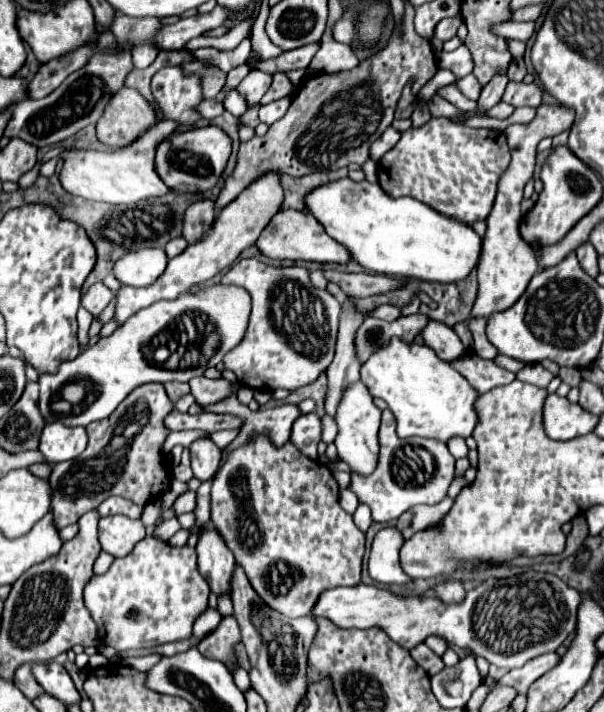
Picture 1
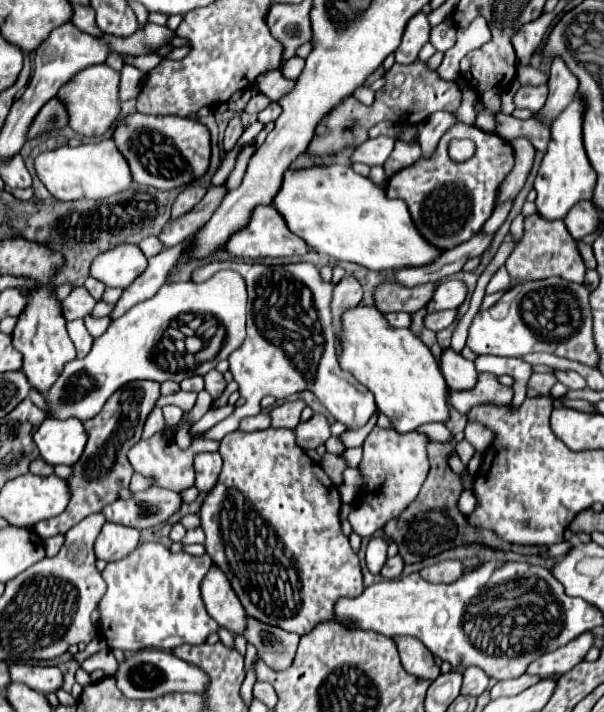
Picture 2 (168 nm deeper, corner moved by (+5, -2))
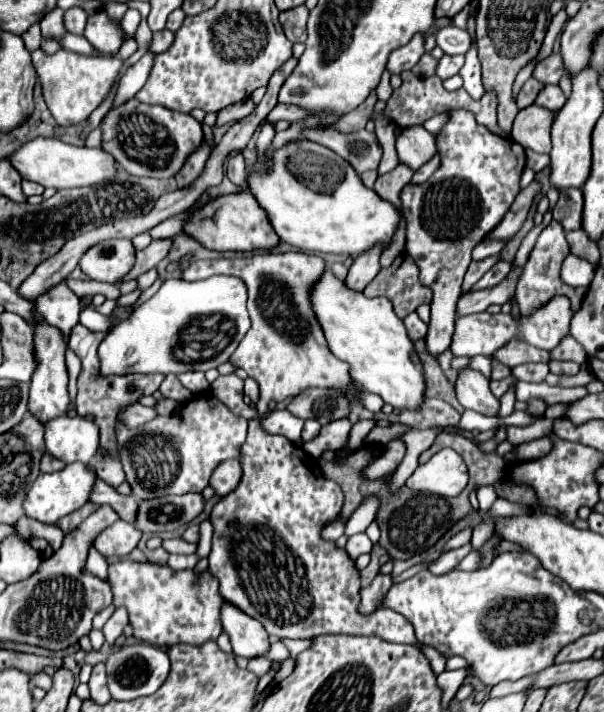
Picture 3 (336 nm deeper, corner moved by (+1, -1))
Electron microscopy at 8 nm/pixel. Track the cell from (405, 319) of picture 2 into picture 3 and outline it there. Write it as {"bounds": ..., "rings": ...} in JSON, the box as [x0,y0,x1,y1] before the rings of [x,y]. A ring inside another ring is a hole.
{"bounds":[404,313,428,341],"rings":[[[410,313],[408,317],[404,317],[404,325],[406,325],[406,331],[408,331],[408,337],[412,341],[418,341],[418,339],[424,339],[426,333],[428,333],[428,325],[416,315],[416,313]]]}

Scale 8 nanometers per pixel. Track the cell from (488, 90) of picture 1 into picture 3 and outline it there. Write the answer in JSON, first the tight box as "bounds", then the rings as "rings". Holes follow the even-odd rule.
{"bounds":[410,155,440,185],"rings":[[[438,155],[432,159],[432,161],[428,161],[426,165],[422,165],[414,175],[412,175],[412,179],[410,179],[410,183],[412,185],[418,185],[418,183],[424,183],[434,171],[436,171],[436,165],[440,163],[440,159],[438,159]]]}

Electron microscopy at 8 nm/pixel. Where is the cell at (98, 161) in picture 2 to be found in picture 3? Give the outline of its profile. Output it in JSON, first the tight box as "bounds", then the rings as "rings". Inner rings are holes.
{"bounds":[8,137,116,189],"rings":[[[36,137],[20,145],[12,155],[8,155],[12,167],[22,175],[26,181],[36,181],[44,187],[54,189],[72,189],[72,187],[84,187],[84,185],[96,185],[100,181],[112,179],[116,173],[112,155],[104,153],[102,147],[90,149],[90,147],[76,147],[68,145],[56,137]]]}

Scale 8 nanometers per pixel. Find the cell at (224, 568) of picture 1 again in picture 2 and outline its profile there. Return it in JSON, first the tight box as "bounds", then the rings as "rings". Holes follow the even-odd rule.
{"bounds":[200,564,246,632],"rings":[[[212,564],[200,588],[202,588],[202,600],[206,604],[208,614],[230,632],[242,632],[246,622],[246,612],[236,592],[232,590],[230,580],[216,564]]]}

